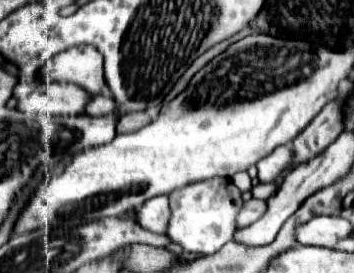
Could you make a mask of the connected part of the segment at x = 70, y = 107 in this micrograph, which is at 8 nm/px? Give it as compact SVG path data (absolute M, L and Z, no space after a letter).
M72 82L40 84L38 90L32 92L28 98L18 100L16 110L46 112L48 116L80 114L80 112L84 112L84 100L88 100L86 90Z

